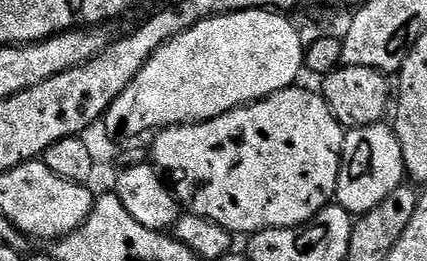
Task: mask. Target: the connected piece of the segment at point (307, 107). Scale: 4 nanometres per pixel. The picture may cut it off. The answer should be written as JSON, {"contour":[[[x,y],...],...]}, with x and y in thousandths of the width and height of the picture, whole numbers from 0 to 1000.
{"contour":[[[700,330],[670,333],[628,379],[607,379],[478,471],[396,487],[361,521],[363,552],[349,563],[351,605],[375,659],[419,682],[415,747],[436,789],[438,778],[447,789],[445,820],[480,831],[543,893],[562,885],[578,908],[632,870],[700,870],[782,766],[808,494],[780,448],[745,345],[717,349]]]}

